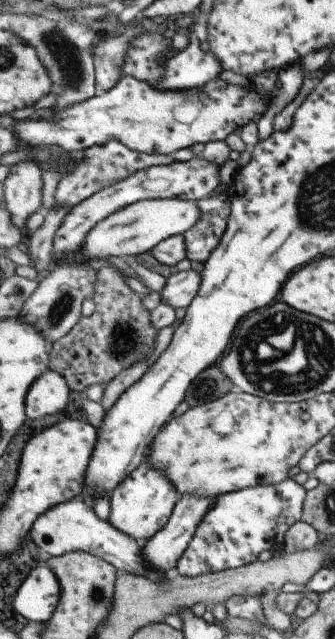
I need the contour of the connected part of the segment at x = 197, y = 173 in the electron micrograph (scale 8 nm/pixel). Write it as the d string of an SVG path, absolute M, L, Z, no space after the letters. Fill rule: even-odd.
M195 156L186 162L151 166L138 171L127 179L111 184L108 188L98 191L95 195L84 199L70 209L63 225L56 233L54 251L56 261L80 255L80 247L87 237L88 231L101 223L107 216L143 200L158 200L163 198L177 198L182 200L199 201L207 199L221 183L219 167L214 162L207 161L203 156Z

